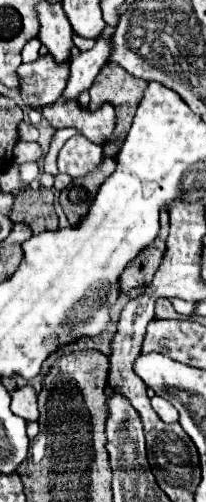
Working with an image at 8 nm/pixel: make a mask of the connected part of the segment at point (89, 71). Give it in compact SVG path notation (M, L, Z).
M99 37L95 47L85 51L83 55L77 55L71 61L71 73L65 91L61 93L63 99L77 99L83 91L87 91L93 85L93 79L101 71L101 67L107 63L111 51L111 41L105 37Z

